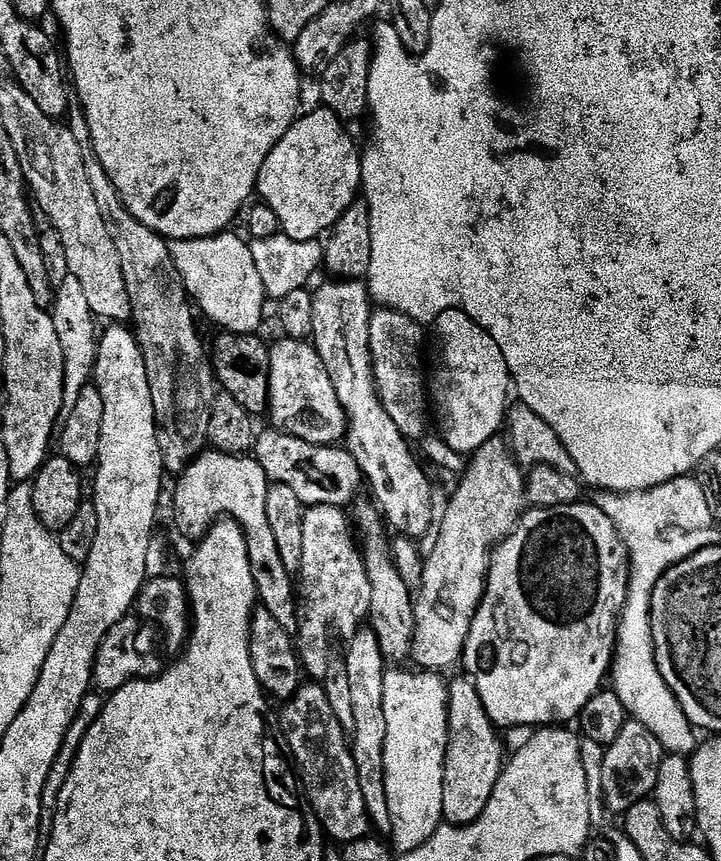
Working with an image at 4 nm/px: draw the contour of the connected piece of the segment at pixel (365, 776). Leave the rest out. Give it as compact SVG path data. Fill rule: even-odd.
M370 626L361 627L347 641L348 656L343 659L350 681L354 730L350 736L354 766L358 766L358 786L362 786L362 798L366 798L366 810L371 827L384 834L391 833L390 806L386 802L386 778L384 755L386 754L386 709L382 707L382 689L386 686L386 661L378 646L378 638Z

